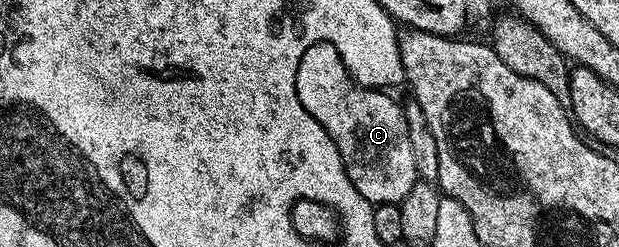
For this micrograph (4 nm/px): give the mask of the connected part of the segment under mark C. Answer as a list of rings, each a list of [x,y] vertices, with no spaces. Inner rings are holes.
[[[338,82],[338,118],[321,118],[318,123],[334,139],[342,157],[346,175],[351,184],[375,207],[380,205],[399,205],[414,185],[420,181],[416,172],[416,159],[412,153],[412,139],[408,136],[408,120],[402,106],[389,98],[389,93],[374,88],[359,86],[357,82]]]

